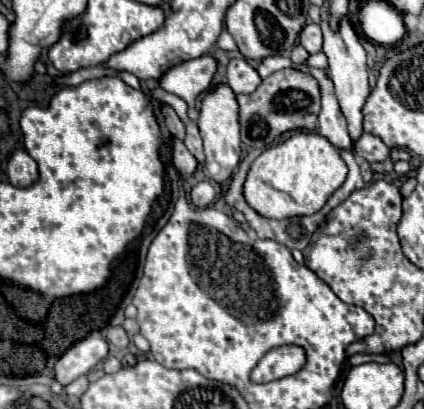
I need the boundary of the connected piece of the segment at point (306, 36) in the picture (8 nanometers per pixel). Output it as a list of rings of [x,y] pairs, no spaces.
[[[308,23],[302,31],[300,31],[300,45],[308,51],[308,53],[318,53],[322,51],[322,31],[318,23]]]

